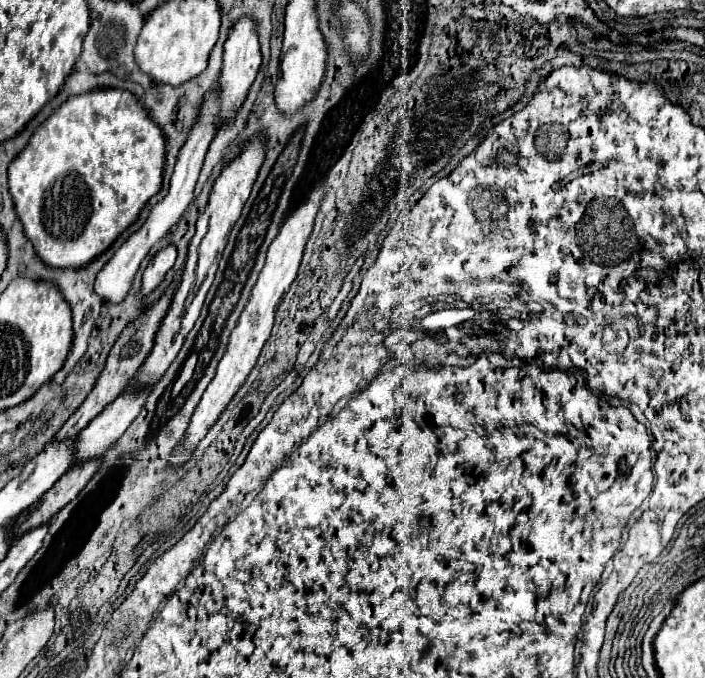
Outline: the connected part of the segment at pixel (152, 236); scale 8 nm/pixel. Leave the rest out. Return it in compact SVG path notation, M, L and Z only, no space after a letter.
M207 93L205 97L205 103L201 107L201 115L199 115L199 121L197 125L191 129L181 153L179 153L179 159L177 159L177 165L175 165L175 173L171 177L171 187L169 187L169 193L163 201L159 201L149 219L143 223L143 227L139 231L135 231L117 251L115 255L109 259L109 263L101 269L101 273L97 275L97 281L95 281L95 291L105 299L105 301L111 301L111 303L119 303L123 301L123 297L127 295L129 287L131 287L131 281L141 265L141 261L147 257L147 253L151 251L151 247L155 247L169 231L171 227L177 225L177 221L181 219L181 215L185 213L187 205L191 203L193 199L193 189L195 189L195 183L197 183L197 177L199 177L199 171L201 171L201 165L203 165L203 159L205 159L205 153L207 153L207 147L209 143L213 141L215 137L215 129L213 129L213 121L215 121L215 115L217 115L217 97L215 93Z

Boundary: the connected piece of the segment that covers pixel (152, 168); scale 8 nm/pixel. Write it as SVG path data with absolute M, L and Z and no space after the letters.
M97 89L97 91L89 91L89 93L81 93L81 95L69 97L53 115L49 115L37 127L37 131L31 135L31 139L27 143L27 149L9 165L9 193L13 197L15 211L19 215L19 219L21 219L21 223L23 223L25 235L33 243L37 255L45 261L45 265L77 269L77 267L83 267L89 261L93 261L103 251L107 251L111 247L111 243L131 223L135 223L135 219L139 217L141 209L147 205L147 201L161 191L163 169L165 169L165 137L163 137L161 129L157 127L157 123L153 121L153 117L149 115L149 111L141 105L141 101L131 91L125 91L125 89Z

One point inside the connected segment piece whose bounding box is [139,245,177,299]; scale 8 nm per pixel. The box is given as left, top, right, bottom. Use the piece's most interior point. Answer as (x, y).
(155, 273)

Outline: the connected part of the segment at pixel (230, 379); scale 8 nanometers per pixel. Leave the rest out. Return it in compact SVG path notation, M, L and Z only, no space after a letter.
M317 183L315 189L309 193L307 201L289 215L289 219L281 227L279 235L275 237L275 241L269 245L265 265L263 265L263 269L259 273L259 279L257 279L257 283L255 283L255 287L251 291L251 297L249 297L245 309L243 309L243 313L241 313L235 329L229 335L229 343L227 343L225 355L221 357L221 361L217 365L217 373L215 373L213 381L209 383L207 391L203 393L203 399L199 401L199 405L197 405L193 417L191 417L191 425L189 425L187 437L185 437L185 447L179 447L175 451L175 455L171 457L173 467L179 467L183 461L187 461L187 453L205 437L207 429L219 419L221 411L227 407L227 403L231 401L231 397L237 393L237 389L241 387L241 383L247 379L247 375L251 373L253 365L257 363L257 357L259 357L265 341L269 339L275 311L277 311L279 303L283 301L285 293L289 291L289 285L297 277L297 269L299 269L299 263L301 263L301 255L303 255L305 243L309 239L309 233L313 229L313 219L315 219L315 213L317 213L317 207L319 207L321 197L323 197L323 189L321 189L321 183Z

